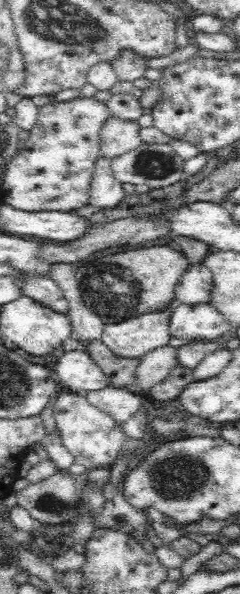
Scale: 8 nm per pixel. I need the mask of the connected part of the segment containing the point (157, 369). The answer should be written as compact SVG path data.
M166 345L148 352L141 357L141 364L136 371L136 386L132 389L141 395L148 392L159 384L174 365L178 364L176 348Z

